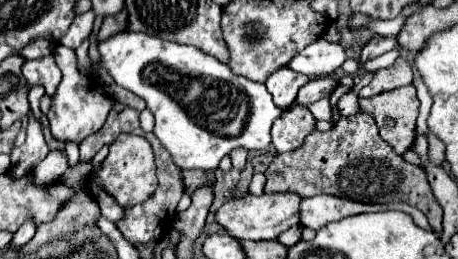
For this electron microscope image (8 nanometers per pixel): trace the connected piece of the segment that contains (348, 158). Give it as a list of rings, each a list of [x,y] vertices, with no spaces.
[[[362,112],[340,116],[332,130],[316,130],[298,150],[274,156],[266,170],[266,192],[296,192],[302,198],[330,194],[356,202],[406,202],[428,216],[434,232],[442,232],[442,208],[432,194],[426,172],[396,154],[380,138],[370,114]]]

